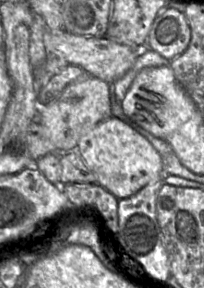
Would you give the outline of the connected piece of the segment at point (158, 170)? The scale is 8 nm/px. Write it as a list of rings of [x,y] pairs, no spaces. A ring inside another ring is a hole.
[[[114,116],[84,133],[78,141],[76,151],[95,174],[97,183],[118,200],[136,194],[164,175],[161,156],[153,145],[129,124]]]

